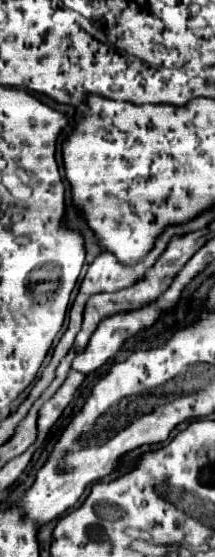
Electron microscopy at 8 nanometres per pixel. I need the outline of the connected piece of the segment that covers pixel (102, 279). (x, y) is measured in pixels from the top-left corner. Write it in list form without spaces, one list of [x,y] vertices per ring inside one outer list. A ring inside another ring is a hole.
[[[169,230],[163,236],[159,236],[155,248],[151,250],[151,256],[147,256],[147,260],[143,260],[143,264],[139,268],[123,268],[121,264],[115,264],[113,256],[99,254],[97,260],[89,266],[89,270],[87,270],[87,274],[85,274],[81,286],[79,286],[77,298],[75,298],[75,302],[71,306],[71,312],[69,312],[71,322],[69,322],[69,328],[67,328],[65,334],[77,334],[77,330],[81,326],[85,304],[93,294],[117,292],[121,288],[129,288],[135,282],[143,280],[145,274],[155,266],[159,256],[167,250],[167,244],[169,244],[167,236],[171,236]]]

